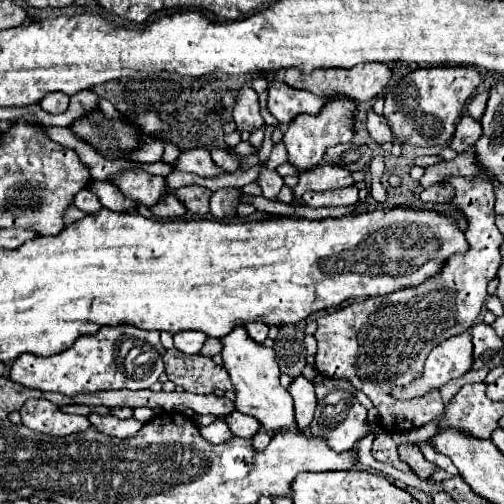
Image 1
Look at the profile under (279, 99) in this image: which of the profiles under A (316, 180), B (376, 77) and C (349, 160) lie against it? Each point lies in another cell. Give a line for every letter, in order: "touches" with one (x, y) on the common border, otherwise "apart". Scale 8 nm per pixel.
A: apart
B: touches (302, 89)
C: apart

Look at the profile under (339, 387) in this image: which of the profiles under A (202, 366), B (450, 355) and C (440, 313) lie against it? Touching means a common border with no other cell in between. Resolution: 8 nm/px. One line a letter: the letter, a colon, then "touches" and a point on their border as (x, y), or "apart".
A: apart
B: apart
C: touches (346, 378)

